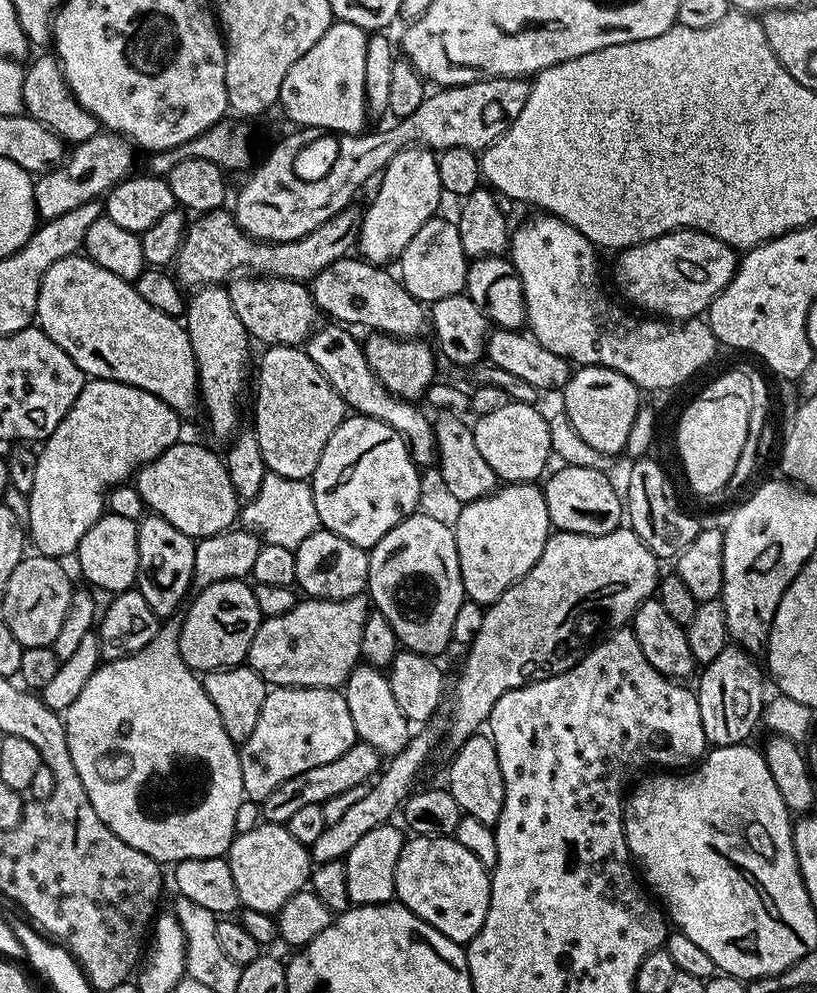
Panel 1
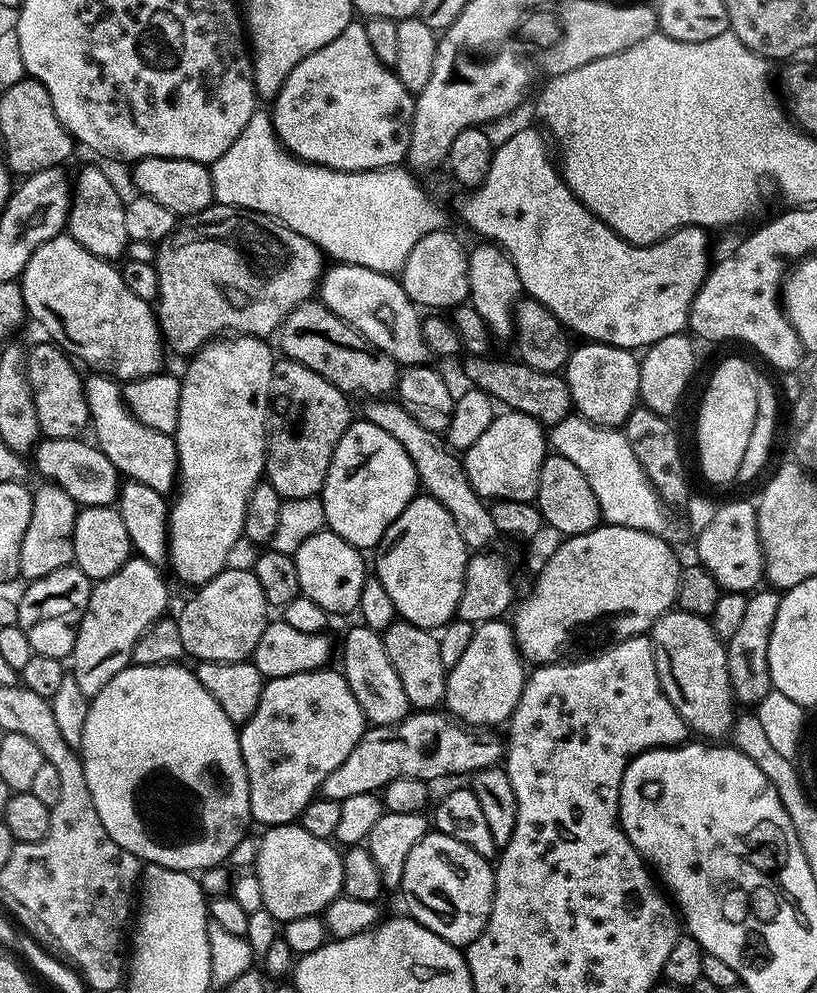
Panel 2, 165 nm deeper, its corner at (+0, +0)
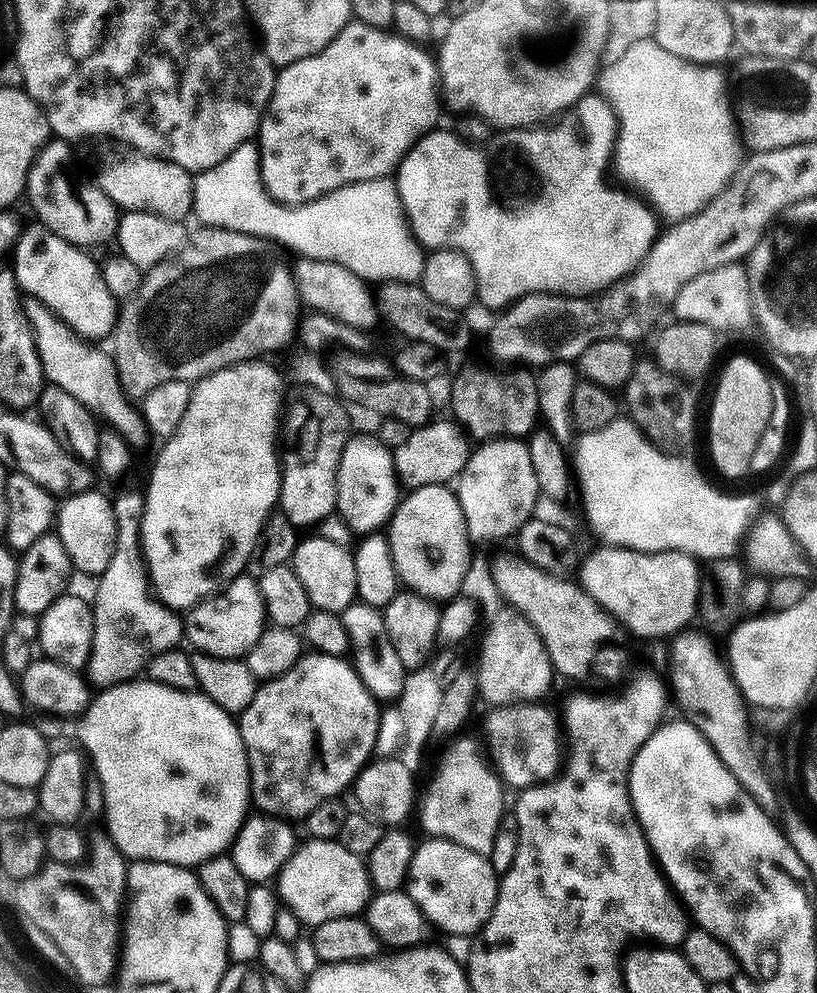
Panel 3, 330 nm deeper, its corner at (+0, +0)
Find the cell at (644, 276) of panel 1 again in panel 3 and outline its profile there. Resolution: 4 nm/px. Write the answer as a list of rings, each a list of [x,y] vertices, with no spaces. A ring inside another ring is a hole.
[[[589,94],[573,104],[567,112],[555,121],[553,128],[548,126],[529,126],[508,130],[503,133],[500,144],[489,143],[488,156],[480,146],[473,146],[465,142],[455,131],[440,132],[433,130],[422,137],[400,161],[400,167],[394,176],[394,183],[400,191],[400,201],[404,203],[404,212],[408,217],[411,230],[416,240],[425,249],[455,248],[472,264],[476,275],[476,295],[481,305],[489,309],[507,306],[533,292],[550,292],[561,296],[591,297],[593,294],[603,293],[617,285],[621,280],[632,275],[640,267],[644,258],[646,243],[644,244],[644,224],[640,220],[627,220],[624,217],[625,198],[612,188],[603,184],[604,171],[609,171],[610,161],[614,156],[616,116],[609,107],[608,101],[596,94]]]

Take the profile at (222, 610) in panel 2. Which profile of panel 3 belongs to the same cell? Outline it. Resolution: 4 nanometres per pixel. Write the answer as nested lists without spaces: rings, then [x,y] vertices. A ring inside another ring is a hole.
[[[241,574],[219,592],[201,600],[187,613],[186,640],[195,651],[222,658],[244,658],[258,642],[266,627],[264,603],[259,583],[251,575]]]

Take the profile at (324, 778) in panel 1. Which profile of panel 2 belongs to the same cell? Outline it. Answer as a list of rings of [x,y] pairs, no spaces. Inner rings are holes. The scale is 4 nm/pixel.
[[[416,710],[397,724],[377,724],[365,727],[358,746],[350,750],[342,766],[338,766],[338,770],[330,770],[326,782],[322,782],[319,795],[341,801],[351,798],[353,794],[379,793],[386,785],[398,778],[418,778],[425,782],[433,782],[432,780],[438,779],[439,776],[460,776],[463,772],[475,774],[484,768],[497,767],[505,755],[506,748],[501,737],[499,740],[492,732],[495,731],[473,730],[444,710]]]

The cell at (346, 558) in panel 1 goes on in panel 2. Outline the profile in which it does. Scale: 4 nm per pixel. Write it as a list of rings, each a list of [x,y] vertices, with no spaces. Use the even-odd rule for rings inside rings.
[[[330,530],[306,538],[306,542],[302,542],[294,554],[302,595],[318,602],[318,606],[333,617],[344,616],[347,612],[355,613],[360,607],[362,586],[366,579],[364,560],[360,556],[363,556],[361,549]]]

